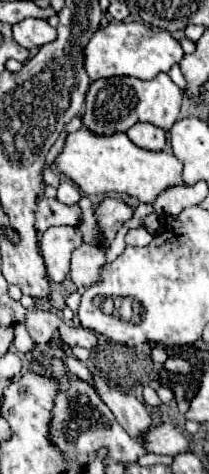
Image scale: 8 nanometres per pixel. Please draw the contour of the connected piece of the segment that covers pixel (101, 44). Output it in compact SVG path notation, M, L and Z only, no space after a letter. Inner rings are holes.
M109 23L91 35L83 49L83 65L91 83L115 75L151 79L155 73L169 71L171 65L179 63L179 57L183 57L183 49L175 37L171 37L167 31L151 29L143 23Z

